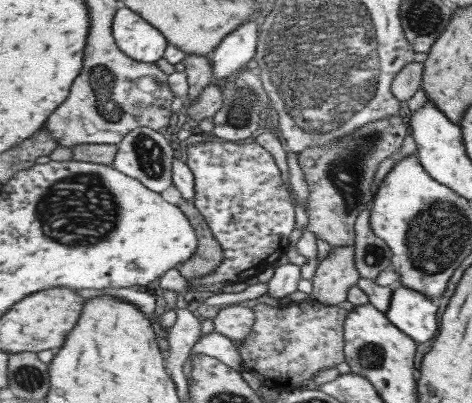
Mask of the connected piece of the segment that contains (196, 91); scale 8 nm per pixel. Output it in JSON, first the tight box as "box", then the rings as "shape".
{"box":[185,54,213,104],"shape":[[[188,54],[185,61],[185,71],[188,74],[189,99],[187,104],[198,102],[202,91],[213,83],[212,79],[212,61],[211,56],[200,56],[200,54]]]}

